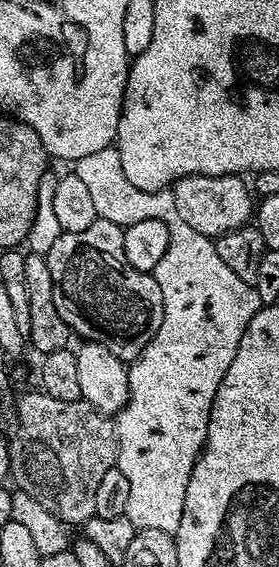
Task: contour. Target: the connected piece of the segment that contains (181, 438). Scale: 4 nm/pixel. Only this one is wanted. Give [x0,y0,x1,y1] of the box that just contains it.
[115,222,262,535]

